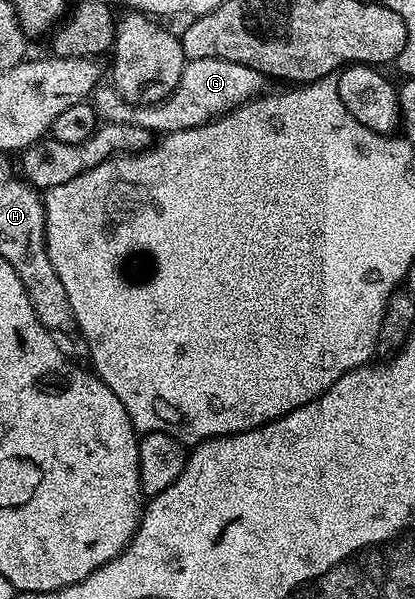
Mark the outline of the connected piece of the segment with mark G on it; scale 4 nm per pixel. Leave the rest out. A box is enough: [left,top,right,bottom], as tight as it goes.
[93,57,265,133]

